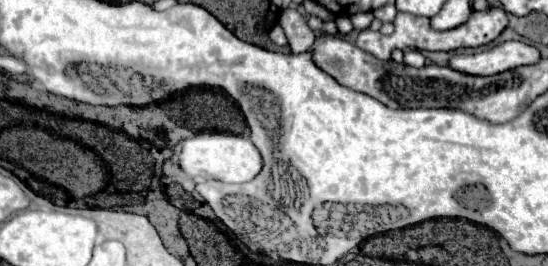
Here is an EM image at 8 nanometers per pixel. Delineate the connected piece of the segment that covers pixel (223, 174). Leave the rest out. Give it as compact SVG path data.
M199 132L193 138L181 140L179 166L191 178L201 176L221 182L249 182L261 170L261 156L249 138L227 132Z

